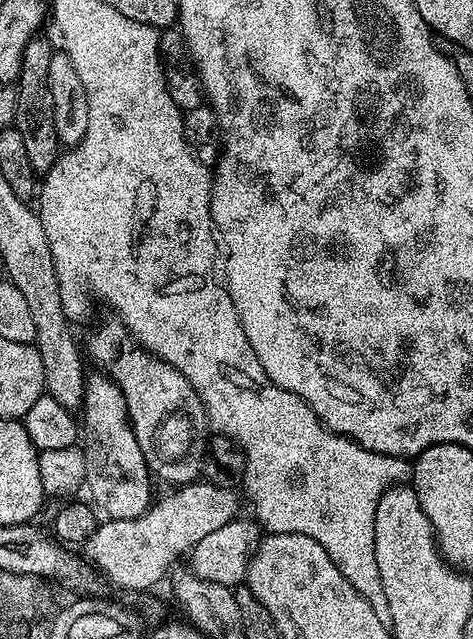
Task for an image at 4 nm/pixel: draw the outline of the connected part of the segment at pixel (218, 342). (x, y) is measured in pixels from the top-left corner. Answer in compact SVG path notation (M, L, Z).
M131 19L127 22L63 22L63 33L66 34L67 46L71 50L71 52L68 53L69 60L73 64L73 68L77 70L77 76L81 80L81 84L87 96L87 103L89 104L89 128L85 132L85 136L80 140L79 145L68 149L66 152L60 153L50 170L42 175L41 185L37 190L37 203L39 202L39 206L37 205L37 213L41 220L41 224L45 228L45 236L49 240L49 248L53 252L53 264L57 272L57 284L61 292L61 304L66 308L68 319L75 320L75 318L79 318L83 314L81 307L71 306L71 286L75 290L91 289L109 309L116 310L116 312L119 313L116 314L118 321L122 322L123 325L127 327L130 337L134 338L143 349L154 354L156 358L161 359L163 362L167 362L173 368L177 368L177 372L181 372L185 376L185 380L189 380L189 384L193 384L197 396L203 402L210 429L214 431L216 435L224 438L232 438L232 440L242 448L243 455L245 456L245 472L243 473L241 486L242 489L247 489L247 498L255 505L256 515L254 514L254 517L257 519L260 527L262 527L264 531L272 534L300 534L301 536L309 536L313 540L317 540L317 544L321 544L321 548L325 548L325 552L329 552L329 560L333 560L333 564L343 573L345 580L349 580L349 584L353 584L353 588L357 588L357 592L361 597L365 600L369 600L373 612L377 612L377 620L390 623L389 603L385 600L385 588L381 588L381 574L377 572L377 560L375 559L375 549L373 548L373 516L377 510L377 500L382 496L384 490L388 490L390 486L402 486L410 483L413 473L412 463L406 458L398 458L397 456L389 456L388 454L378 454L372 450L367 450L365 447L357 445L352 438L345 438L342 434L334 434L332 430L327 429L327 427L319 421L316 414L309 408L309 404L305 404L305 400L301 400L301 396L297 396L292 390L286 390L277 384L273 384L273 380L269 380L269 376L265 376L265 368L261 368L261 360L257 360L257 355L253 352L253 347L249 345L249 340L245 340L245 328L241 328L241 320L237 316L237 308L233 308L233 300L229 296L229 292L221 285L220 279L217 277L217 258L215 262L215 250L217 254L217 235L211 225L211 180L213 174L208 167L201 164L201 160L197 160L197 156L193 156L193 152L189 148L189 144L185 140L185 134L183 132L184 111L179 110L177 104L173 104L173 100L167 97L165 66L161 61L161 55L159 53L159 34L153 32L152 28L148 25L136 25Z

